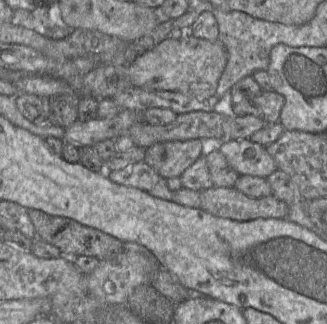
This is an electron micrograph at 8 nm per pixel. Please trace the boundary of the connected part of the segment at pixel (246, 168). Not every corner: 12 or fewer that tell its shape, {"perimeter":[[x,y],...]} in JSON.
{"perimeter":[[250,139],[219,142],[241,176],[268,177],[278,168],[265,146]]}

